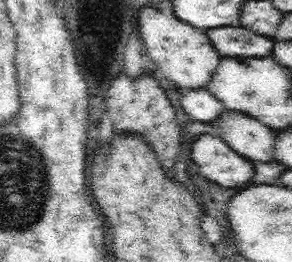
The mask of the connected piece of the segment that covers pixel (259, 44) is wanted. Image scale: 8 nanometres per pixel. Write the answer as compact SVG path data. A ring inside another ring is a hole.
M223 27L207 31L209 39L221 55L251 55L251 57L265 57L273 49L273 41L261 35L251 33L243 27Z

